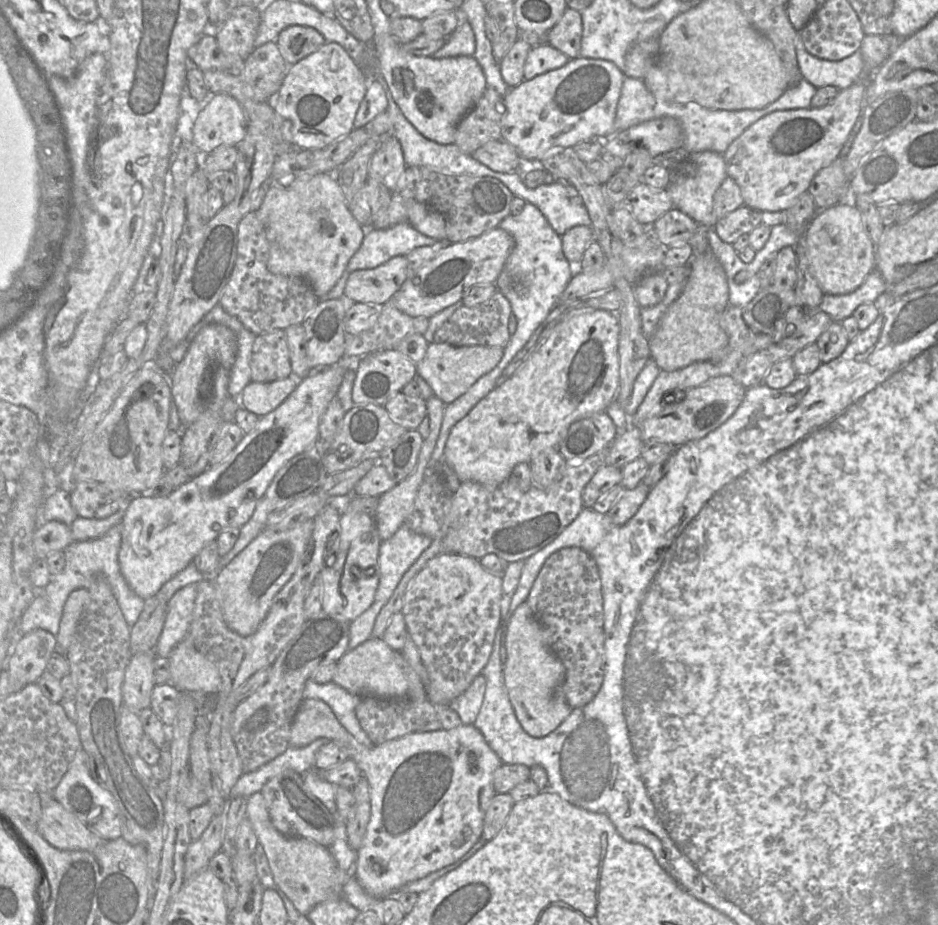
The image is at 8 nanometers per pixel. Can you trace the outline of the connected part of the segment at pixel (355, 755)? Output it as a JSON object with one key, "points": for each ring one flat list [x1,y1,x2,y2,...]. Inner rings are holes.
{"points":[[304,699,299,706,291,726,289,745,296,748,302,748,319,738,325,738,343,749,347,753,348,758,352,759,357,764,358,768,362,772,362,775,365,776,368,781,371,804,370,820,367,825,362,845,356,852,356,861,352,870,352,874,354,874,363,889,372,897,383,899,386,897,394,896,395,891,399,887,409,882,424,878,432,872,438,871,455,863,457,860,463,857,481,838,486,809,490,801,497,794,493,788,494,772,500,765,502,765,502,762,496,753,490,748,480,731,474,725,462,724,451,730,440,729,438,731,425,733,411,733,401,738,387,741,378,746,366,747,359,743,339,723,327,704,321,700]]}

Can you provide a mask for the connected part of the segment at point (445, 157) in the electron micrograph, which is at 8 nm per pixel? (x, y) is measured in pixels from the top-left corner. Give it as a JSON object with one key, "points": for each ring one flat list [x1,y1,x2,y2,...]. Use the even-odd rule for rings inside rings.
{"points":[[379,73,375,78,384,88,388,101,387,112,393,122,392,135,394,135,401,144,407,167,424,166,443,174,471,175,477,177,488,176,497,178,497,171,490,169,486,165,474,159,471,155,465,154,455,143,439,144,424,137,402,113,401,109,392,98,391,92,384,78]]}

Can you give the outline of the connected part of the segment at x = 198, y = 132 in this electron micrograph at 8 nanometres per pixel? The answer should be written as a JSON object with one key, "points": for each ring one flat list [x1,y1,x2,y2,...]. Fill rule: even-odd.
{"points":[[226,93,211,94,206,102,200,102,202,109,193,126,193,146,210,154,219,147,237,146,246,136,248,117,241,104]]}

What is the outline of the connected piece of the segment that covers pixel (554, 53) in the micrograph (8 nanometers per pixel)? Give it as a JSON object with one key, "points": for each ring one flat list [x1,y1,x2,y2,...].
{"points":[[542,42,532,47,528,53,524,64,524,79,531,80,538,75,560,68,569,60,567,55,553,48,547,42]]}

